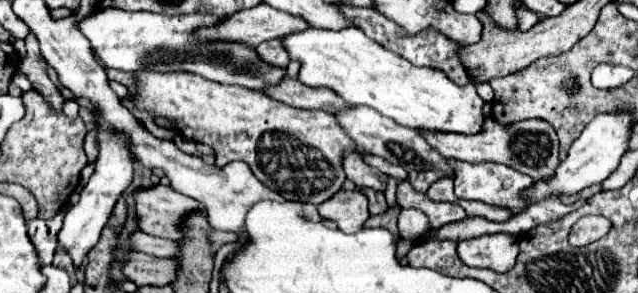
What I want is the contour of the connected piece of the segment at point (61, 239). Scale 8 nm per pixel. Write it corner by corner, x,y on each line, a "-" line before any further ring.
95,124
95,128
99,130
99,156
97,156
97,164
95,164
95,172
91,176
91,180
87,182
87,186
83,188
83,192
79,194
77,204
73,204
63,220
63,228
57,235
57,243
61,248
67,248
69,256
75,262
75,266
79,268
79,260
83,260
95,244
100,239
101,230
109,220
109,214
117,202
117,198
127,190
127,186
131,184
133,178
133,156
127,150
127,144
123,140
121,134
115,132
107,132
101,126

